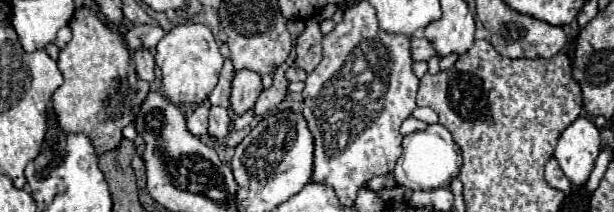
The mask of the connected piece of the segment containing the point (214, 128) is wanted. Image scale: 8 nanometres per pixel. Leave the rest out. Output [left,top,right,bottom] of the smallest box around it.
[209,105,231,139]

